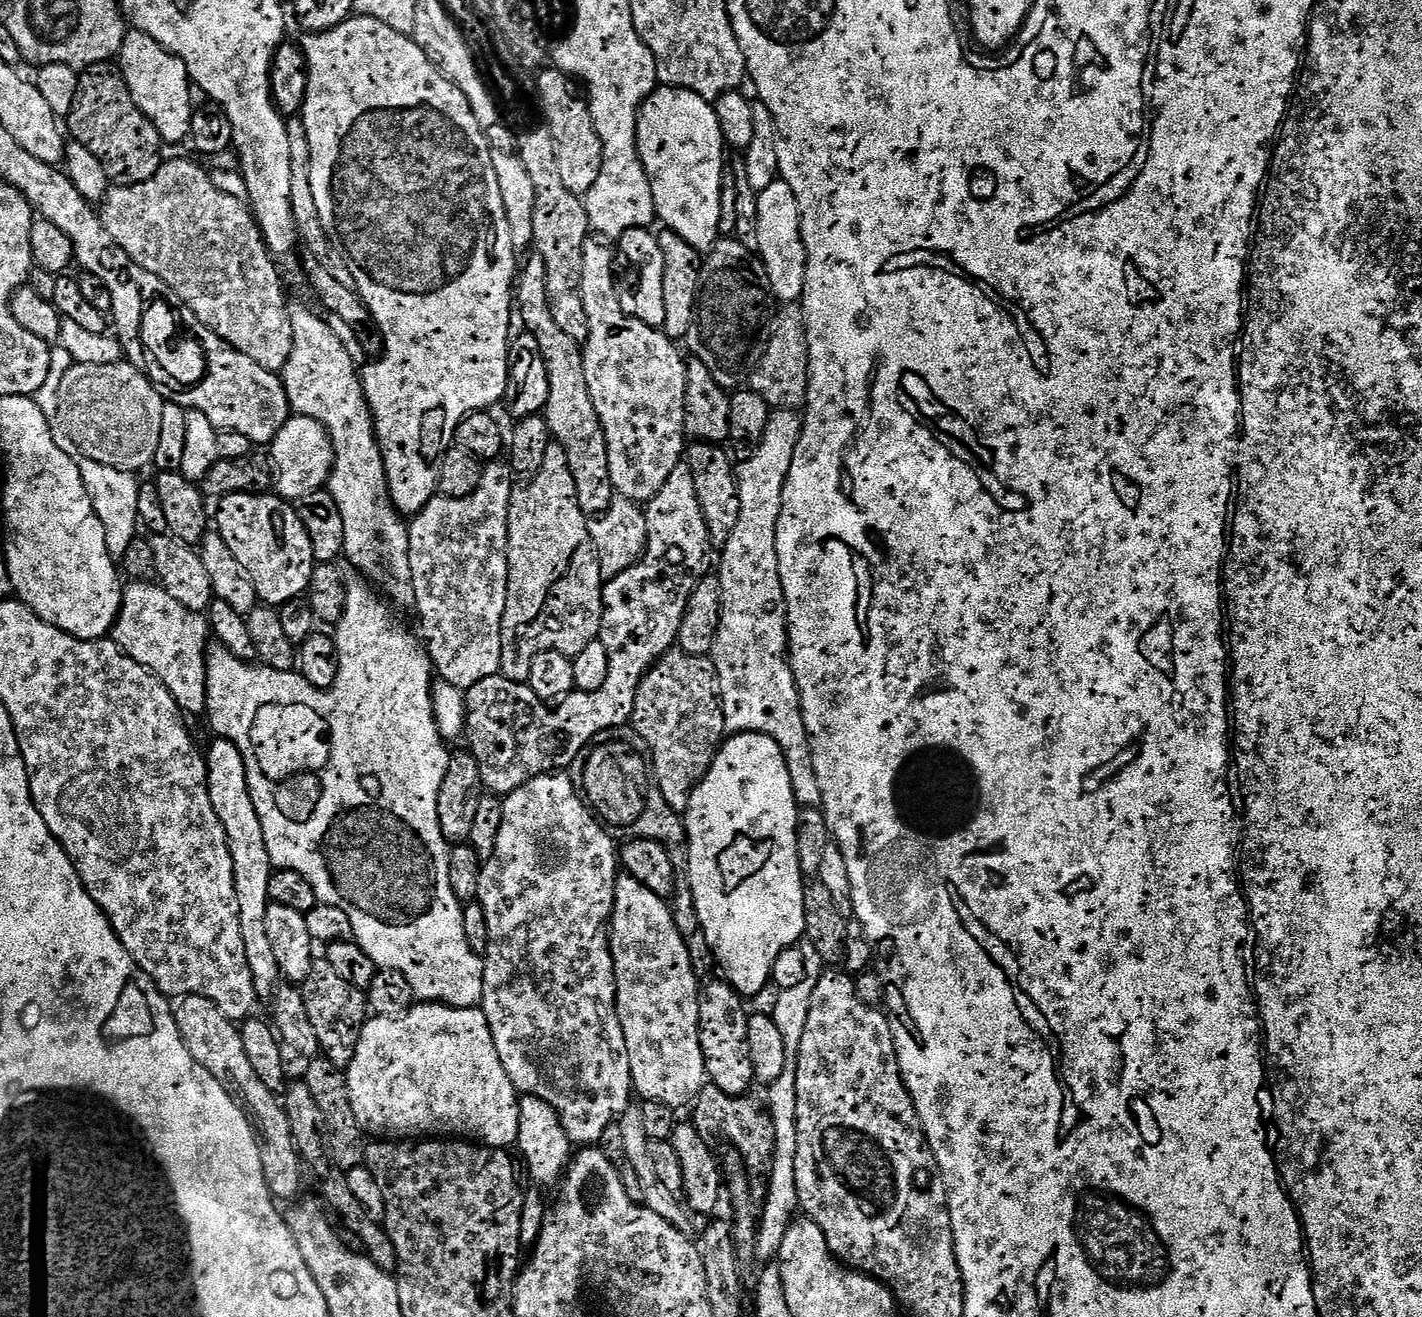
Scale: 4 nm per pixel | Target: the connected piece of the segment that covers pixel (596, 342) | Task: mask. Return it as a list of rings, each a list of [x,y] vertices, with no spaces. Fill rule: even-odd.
[[[615,283],[608,286],[600,284],[600,288],[588,288],[580,284],[578,293],[588,315],[588,339],[582,348],[584,368],[587,371],[586,384],[608,438],[613,489],[628,500],[651,502],[674,474],[674,470],[681,467],[686,452],[684,407],[688,397],[690,368],[684,365],[684,360],[676,349],[679,347],[661,329],[642,323],[639,316],[627,311],[620,316],[626,308],[624,304],[616,308],[622,296]],[[600,360],[612,360],[612,364],[608,364],[612,372],[600,372]]]

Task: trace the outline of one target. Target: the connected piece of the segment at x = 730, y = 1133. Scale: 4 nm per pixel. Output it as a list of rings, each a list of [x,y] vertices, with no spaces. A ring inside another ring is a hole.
[[[706,1086],[694,1101],[694,1124],[709,1137],[721,1136],[722,1139],[729,1140],[754,1171],[764,1174],[769,1171],[772,1156],[776,1153],[776,1127],[772,1121],[771,1111],[750,1097],[748,1094],[731,1096],[720,1088]]]

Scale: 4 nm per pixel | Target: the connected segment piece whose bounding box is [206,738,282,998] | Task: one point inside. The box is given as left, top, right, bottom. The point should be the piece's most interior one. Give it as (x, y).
(227, 780)

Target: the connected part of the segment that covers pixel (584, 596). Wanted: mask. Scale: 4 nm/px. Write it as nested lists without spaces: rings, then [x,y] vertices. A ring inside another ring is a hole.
[[[549,444],[546,458],[525,488],[512,493],[508,511],[508,597],[502,622],[502,658],[500,672],[508,679],[527,682],[532,660],[543,652],[562,652],[575,657],[600,634],[604,617],[604,586],[595,544],[588,529],[589,517],[582,510],[580,495],[570,470],[570,458],[564,447]]]

